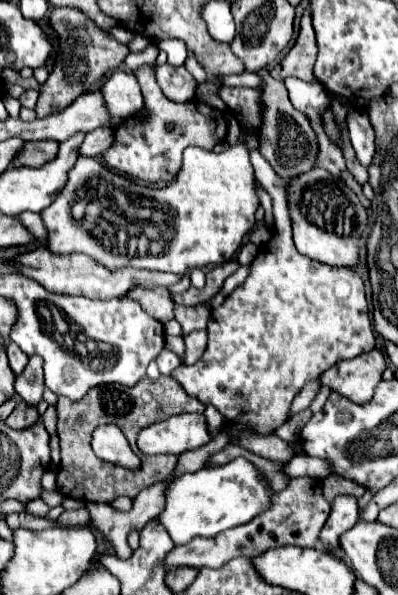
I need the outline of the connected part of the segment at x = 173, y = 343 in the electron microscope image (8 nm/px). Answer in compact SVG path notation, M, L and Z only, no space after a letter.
M177 336L177 338L167 338L167 340L165 340L165 348L171 350L171 352L175 352L181 360L185 358L185 342L183 342L181 336Z

